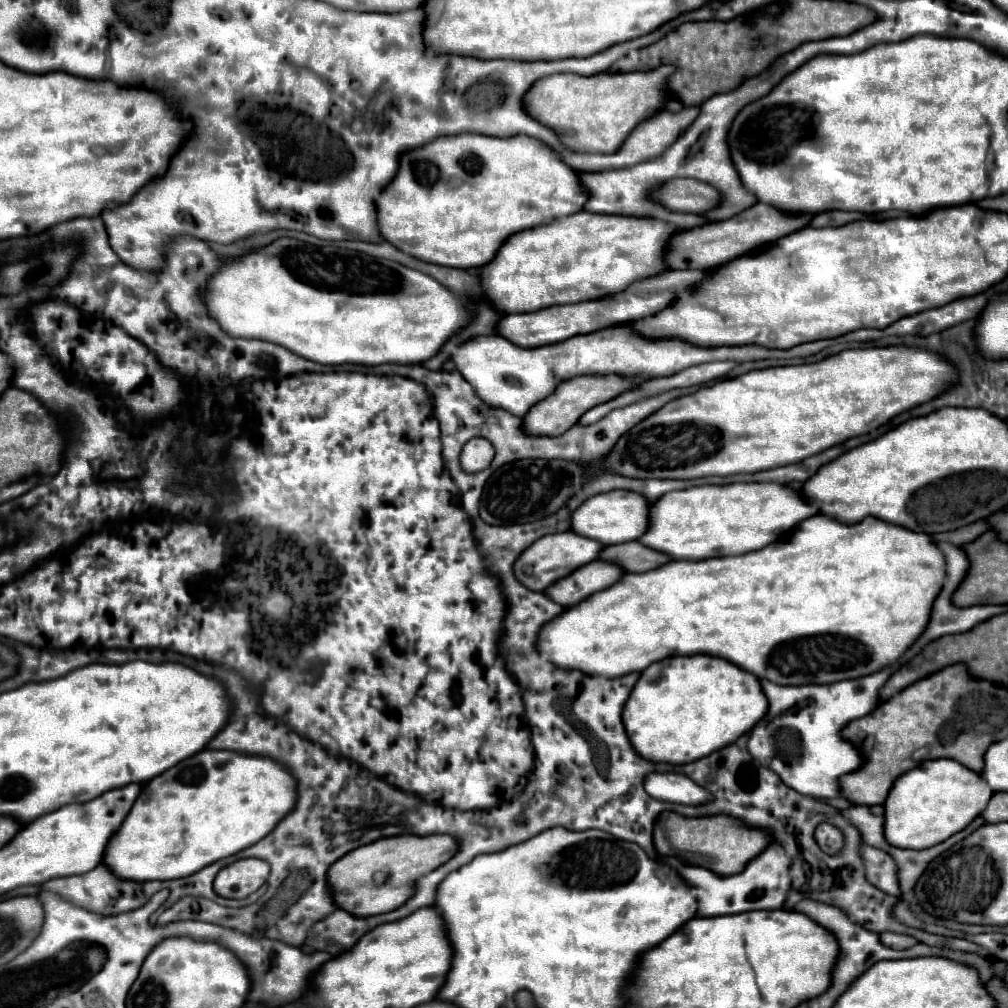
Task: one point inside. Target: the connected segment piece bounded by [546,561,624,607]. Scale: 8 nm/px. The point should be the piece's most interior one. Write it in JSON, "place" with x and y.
{"place":[596,576]}

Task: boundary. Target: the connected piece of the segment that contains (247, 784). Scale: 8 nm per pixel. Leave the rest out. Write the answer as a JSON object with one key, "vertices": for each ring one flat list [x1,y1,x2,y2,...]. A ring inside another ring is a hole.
{"vertices":[[204,749,194,757,188,757,154,777,144,793,136,799,130,815,124,819,116,837,106,849,104,863,124,879,154,881,154,879,178,879,192,875,204,865,220,861,246,849,248,845,266,837,296,805,296,777,270,757,244,755,236,751,212,751]]}

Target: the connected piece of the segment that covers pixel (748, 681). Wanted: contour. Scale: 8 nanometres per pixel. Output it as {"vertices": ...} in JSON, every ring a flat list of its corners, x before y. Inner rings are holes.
{"vertices":[[676,655,642,671,622,717,632,745,644,759,682,765,730,745,764,713,768,713,768,699,752,673,712,655]]}

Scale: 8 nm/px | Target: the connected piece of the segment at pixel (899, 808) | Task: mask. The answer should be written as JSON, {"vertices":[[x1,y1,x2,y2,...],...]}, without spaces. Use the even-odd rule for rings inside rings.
{"vertices":[[934,759,924,761,916,769,900,775,894,783,886,803,884,803,884,835,890,845,902,849,926,849,936,843,946,841,954,833,966,829,978,815,984,805,988,805,988,797,992,797,992,789,978,775,968,771,964,765,952,759]]}

